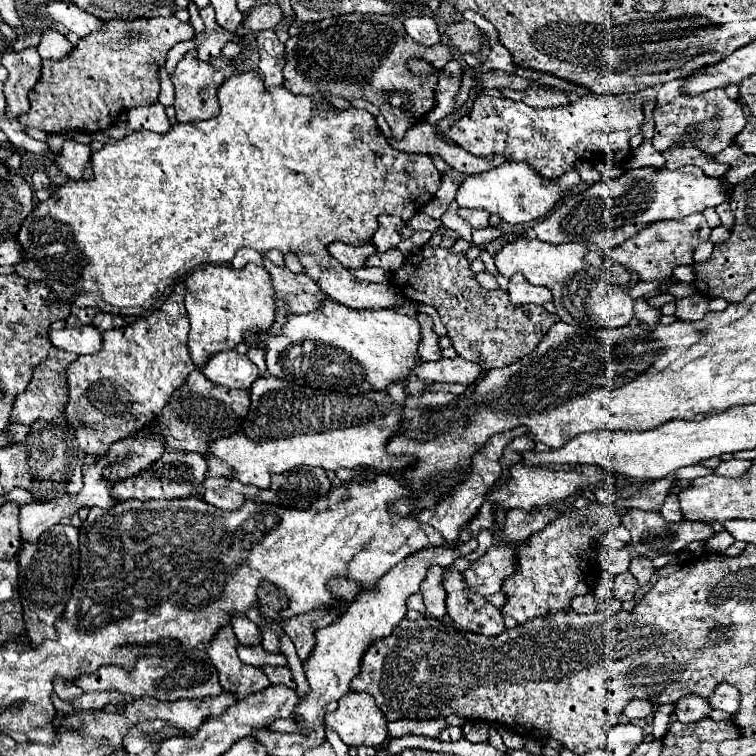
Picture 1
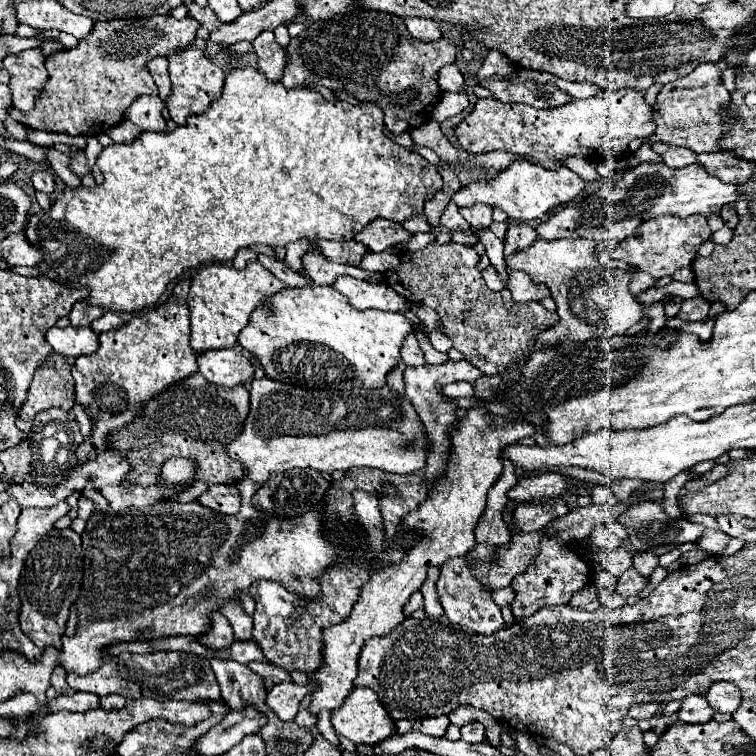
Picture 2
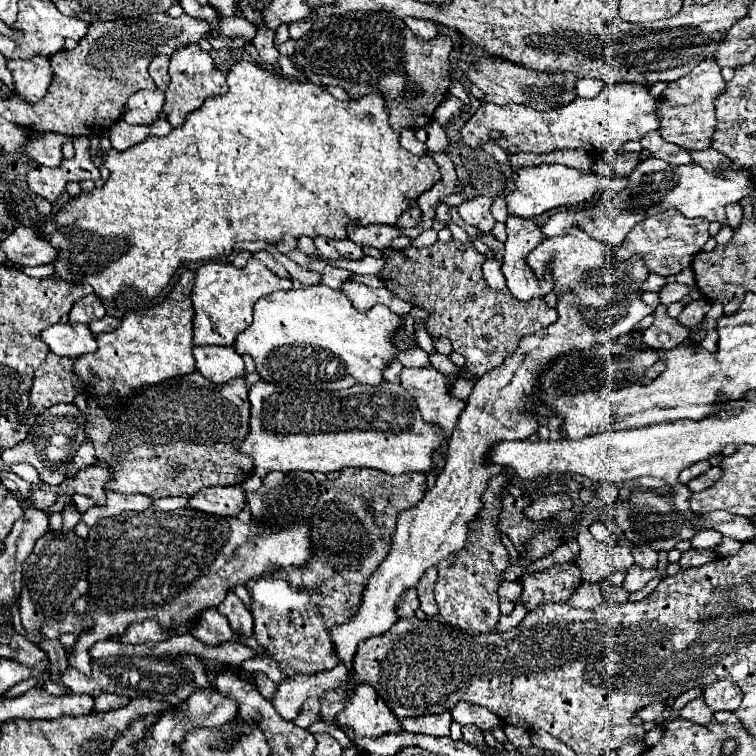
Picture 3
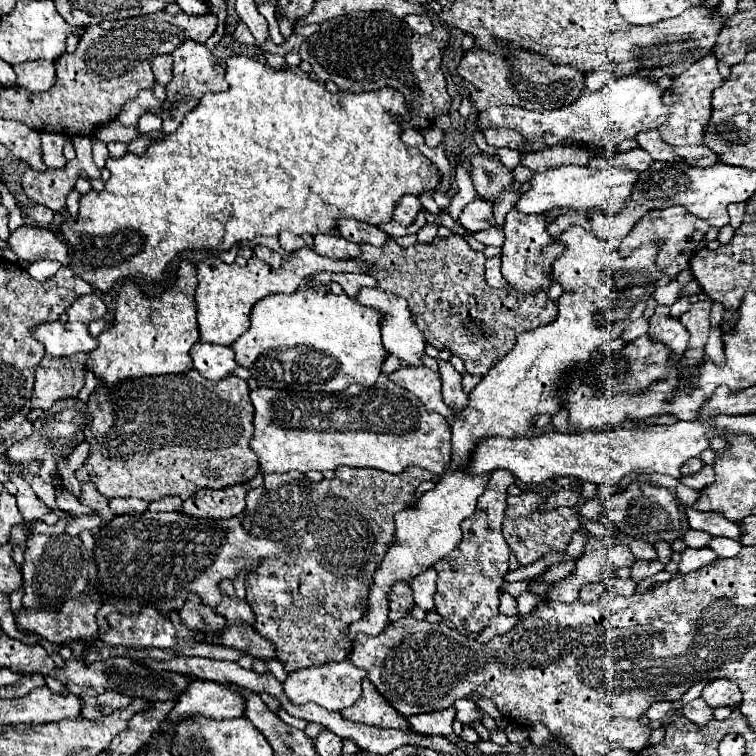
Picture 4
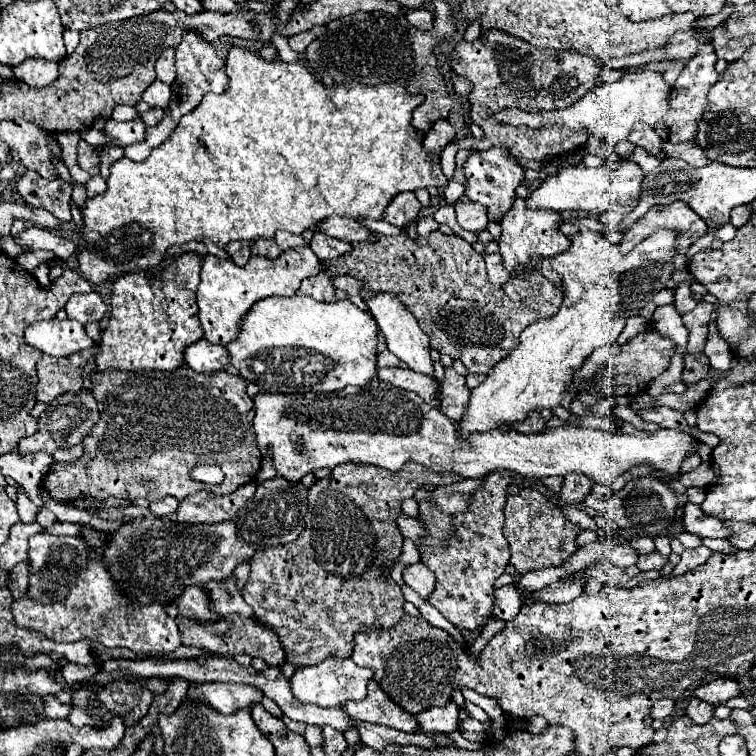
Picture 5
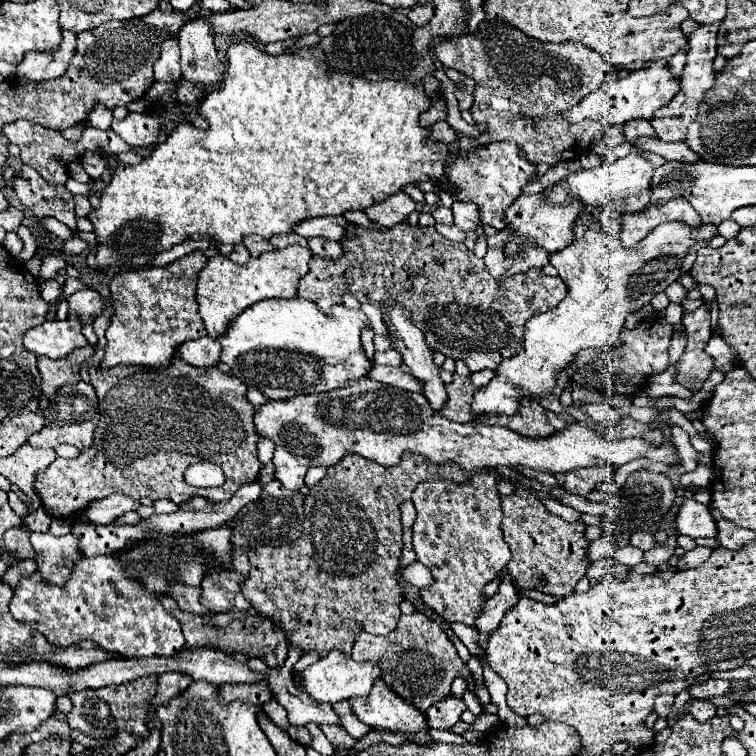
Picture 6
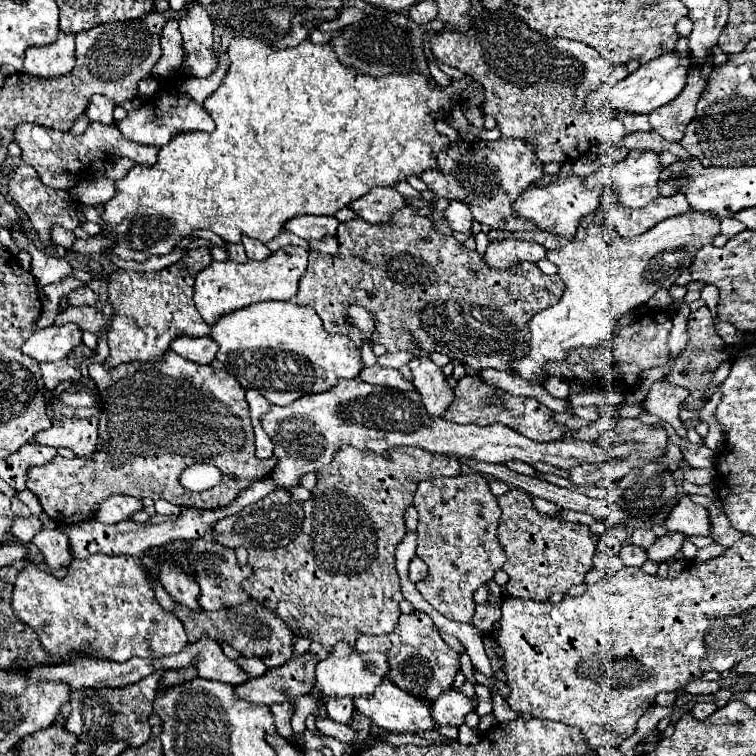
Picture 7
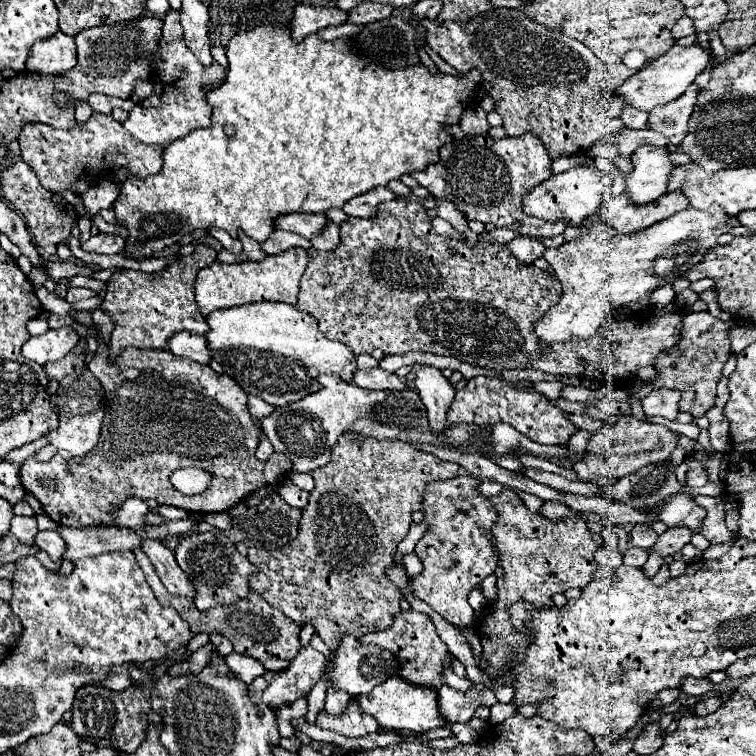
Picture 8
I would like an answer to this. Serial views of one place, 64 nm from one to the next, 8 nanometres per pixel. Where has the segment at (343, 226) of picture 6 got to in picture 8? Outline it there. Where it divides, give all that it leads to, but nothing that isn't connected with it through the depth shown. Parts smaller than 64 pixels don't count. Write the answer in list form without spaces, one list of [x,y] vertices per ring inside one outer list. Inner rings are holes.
[[[296,212],[296,214],[282,216],[282,220],[276,222],[276,228],[296,232],[296,234],[310,240],[316,234],[320,234],[326,228],[328,222],[330,220],[326,218],[326,214],[302,214],[302,212]]]

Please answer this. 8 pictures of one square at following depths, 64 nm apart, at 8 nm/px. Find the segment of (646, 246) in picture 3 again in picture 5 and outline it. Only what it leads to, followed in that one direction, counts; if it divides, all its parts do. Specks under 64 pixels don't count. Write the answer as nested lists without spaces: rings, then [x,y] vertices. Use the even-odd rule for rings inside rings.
[[[674,202],[664,208],[650,208],[622,238],[620,252],[628,254],[640,240],[648,238],[654,230],[674,230],[676,232],[676,254],[672,256],[674,270],[684,270],[688,266],[688,248],[708,230],[704,220],[696,216],[684,202]]]

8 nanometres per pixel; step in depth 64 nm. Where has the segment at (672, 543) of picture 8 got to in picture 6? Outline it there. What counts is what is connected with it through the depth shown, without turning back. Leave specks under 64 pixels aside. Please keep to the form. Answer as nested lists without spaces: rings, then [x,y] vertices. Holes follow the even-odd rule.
[[[670,536],[664,546],[654,546],[652,550],[644,552],[644,562],[658,568],[660,564],[668,562],[674,556],[674,548],[676,548],[676,536]]]

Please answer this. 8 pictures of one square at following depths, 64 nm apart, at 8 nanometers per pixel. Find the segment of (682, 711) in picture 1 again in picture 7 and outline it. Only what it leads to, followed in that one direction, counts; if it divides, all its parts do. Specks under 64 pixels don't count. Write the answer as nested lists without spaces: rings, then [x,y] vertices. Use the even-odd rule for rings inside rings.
[[[698,702],[698,704],[694,704],[694,708],[692,708],[692,716],[696,718],[696,720],[706,720],[708,716],[712,716],[712,712],[716,712],[716,704],[714,702]]]

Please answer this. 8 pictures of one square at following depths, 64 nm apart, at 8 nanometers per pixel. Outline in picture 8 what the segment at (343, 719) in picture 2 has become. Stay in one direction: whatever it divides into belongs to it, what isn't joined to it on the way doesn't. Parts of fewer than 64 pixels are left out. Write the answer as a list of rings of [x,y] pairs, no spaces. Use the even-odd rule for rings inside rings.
[[[392,676],[384,684],[376,686],[368,696],[360,696],[358,704],[362,712],[370,714],[380,728],[386,730],[408,730],[424,734],[432,728],[444,726],[444,720],[440,720],[440,714],[436,712],[436,690],[434,688],[412,688],[412,684],[404,684],[404,680]]]

